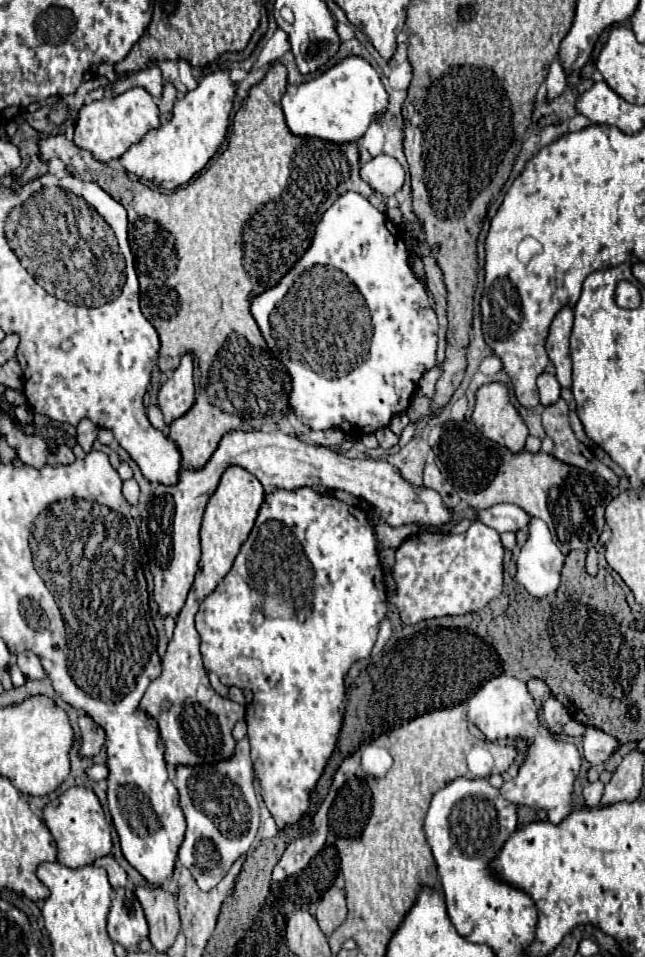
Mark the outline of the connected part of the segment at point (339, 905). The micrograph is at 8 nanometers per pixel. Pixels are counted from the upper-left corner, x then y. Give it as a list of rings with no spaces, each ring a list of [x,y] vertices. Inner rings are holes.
[[[330,887],[326,895],[322,897],[318,911],[316,911],[318,925],[326,937],[332,935],[332,931],[346,919],[346,901],[344,891],[338,887]]]

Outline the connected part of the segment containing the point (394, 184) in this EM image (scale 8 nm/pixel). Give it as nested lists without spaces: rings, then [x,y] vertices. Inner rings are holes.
[[[378,155],[362,165],[360,177],[380,195],[394,195],[404,183],[402,165],[390,155]]]

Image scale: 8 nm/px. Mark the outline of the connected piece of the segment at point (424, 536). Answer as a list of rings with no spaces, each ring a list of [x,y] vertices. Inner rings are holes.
[[[474,521],[466,533],[440,533],[440,531],[422,531],[410,535],[396,551],[396,565],[392,575],[396,579],[396,595],[388,597],[400,611],[400,619],[406,625],[416,625],[422,619],[446,617],[446,615],[464,615],[470,611],[482,609],[490,599],[502,593],[502,559],[504,547],[500,543],[500,535],[486,527],[480,521]]]

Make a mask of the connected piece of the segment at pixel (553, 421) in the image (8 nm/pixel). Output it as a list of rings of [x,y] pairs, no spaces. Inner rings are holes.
[[[560,399],[550,407],[544,407],[542,425],[544,425],[546,437],[554,441],[552,457],[556,457],[558,461],[564,461],[566,465],[576,465],[588,473],[596,473],[604,477],[610,485],[616,485],[614,471],[608,469],[602,461],[598,461],[594,453],[576,439],[568,421],[568,405],[564,403],[564,399]]]

